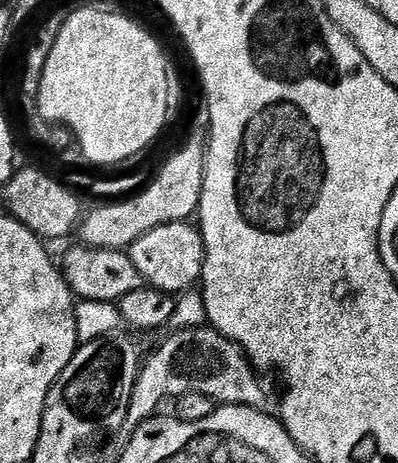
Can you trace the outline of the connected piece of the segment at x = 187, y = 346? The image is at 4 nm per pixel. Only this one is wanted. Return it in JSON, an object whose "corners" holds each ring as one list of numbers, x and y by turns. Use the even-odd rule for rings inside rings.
{"corners":[[177,329,157,347,156,353,147,354,136,376,134,391,128,398,128,414,124,429,131,431,142,422,157,416,163,401,171,402,187,393,206,395,220,405,263,406,264,389,260,386,257,370,245,355,243,349,229,337,222,336,217,329]]}

